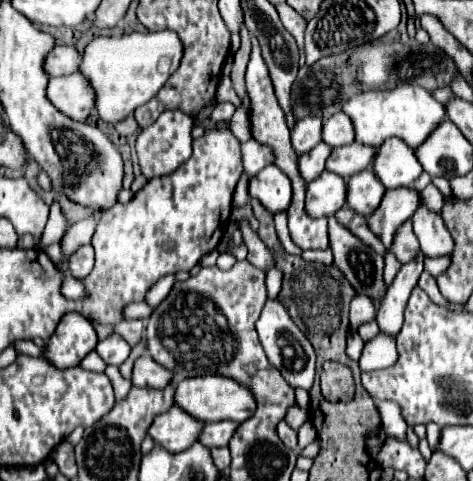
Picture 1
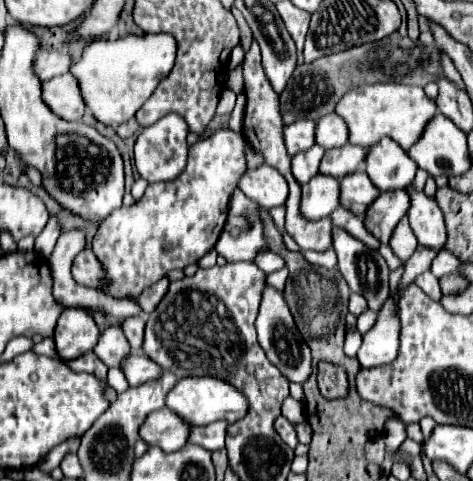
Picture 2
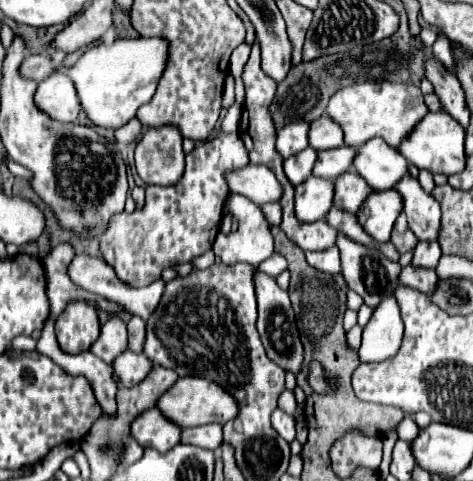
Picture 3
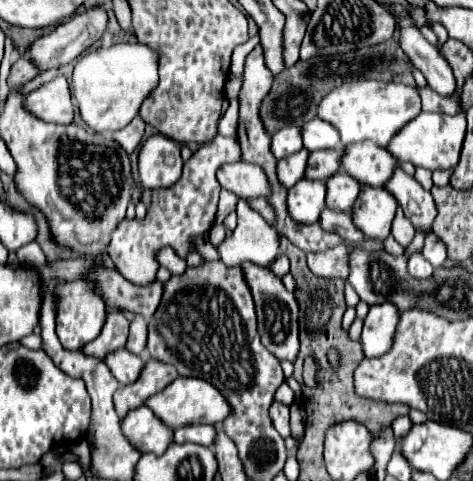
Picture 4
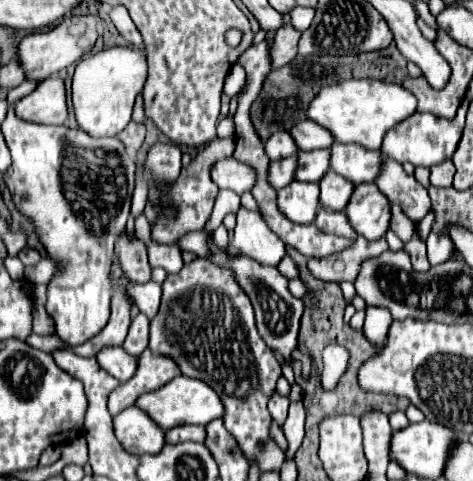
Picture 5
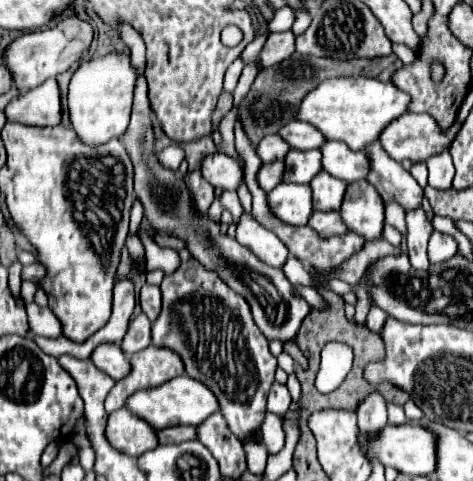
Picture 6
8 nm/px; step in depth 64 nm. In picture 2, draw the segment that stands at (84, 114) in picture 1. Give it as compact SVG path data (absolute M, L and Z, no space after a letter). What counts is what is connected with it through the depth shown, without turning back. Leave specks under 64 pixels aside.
M68 72L42 84L42 98L50 110L64 120L80 120L84 116L84 98L78 80Z

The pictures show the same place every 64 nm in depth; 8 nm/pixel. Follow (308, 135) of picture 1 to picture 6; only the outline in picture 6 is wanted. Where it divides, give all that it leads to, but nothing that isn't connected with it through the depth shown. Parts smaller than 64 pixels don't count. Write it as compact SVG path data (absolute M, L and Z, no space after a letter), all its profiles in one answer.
M280 134L266 136L266 138L258 144L258 156L262 158L262 162L284 160L284 156L286 156L288 150L290 150L290 144L288 144Z

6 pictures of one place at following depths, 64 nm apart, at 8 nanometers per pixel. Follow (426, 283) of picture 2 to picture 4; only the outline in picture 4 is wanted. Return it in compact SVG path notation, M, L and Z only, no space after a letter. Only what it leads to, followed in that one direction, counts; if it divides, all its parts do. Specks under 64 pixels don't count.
M416 252L410 260L408 260L408 274L416 280L428 280L428 276L432 276L434 268L422 258L420 252Z

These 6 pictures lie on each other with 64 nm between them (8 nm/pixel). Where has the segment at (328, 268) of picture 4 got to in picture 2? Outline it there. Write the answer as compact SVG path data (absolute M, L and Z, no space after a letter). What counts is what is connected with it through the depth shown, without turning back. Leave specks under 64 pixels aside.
M326 250L326 252L304 252L304 258L310 262L310 264L316 264L316 266L324 266L324 268L334 268L336 266L336 254L334 250Z

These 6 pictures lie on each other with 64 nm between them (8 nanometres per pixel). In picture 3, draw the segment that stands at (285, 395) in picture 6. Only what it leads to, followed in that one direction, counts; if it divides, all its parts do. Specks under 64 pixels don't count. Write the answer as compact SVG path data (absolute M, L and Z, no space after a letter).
M276 408L272 412L272 426L274 430L286 440L292 442L296 438L296 430L294 430L294 418L290 418L286 412L282 412L280 408Z

